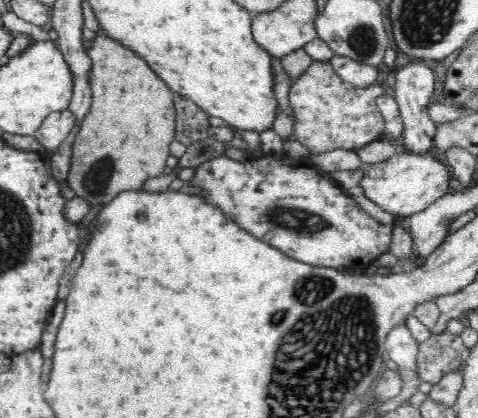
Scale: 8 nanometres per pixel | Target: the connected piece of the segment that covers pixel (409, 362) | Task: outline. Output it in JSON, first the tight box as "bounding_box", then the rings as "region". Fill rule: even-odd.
{"bounding_box":[386,321,420,400],"region":[[[406,321],[394,327],[386,337],[387,357],[398,365],[403,384],[401,391],[395,397],[397,400],[410,399],[419,389],[420,381],[416,375],[419,342],[414,338]]]}

